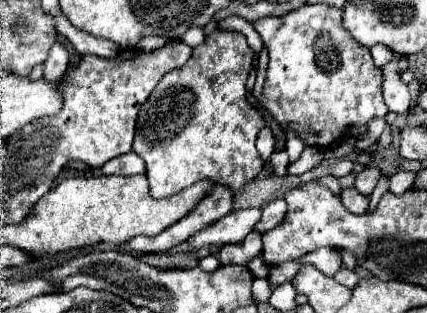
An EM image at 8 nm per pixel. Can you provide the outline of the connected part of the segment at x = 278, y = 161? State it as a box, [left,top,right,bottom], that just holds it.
[270,150,288,176]

